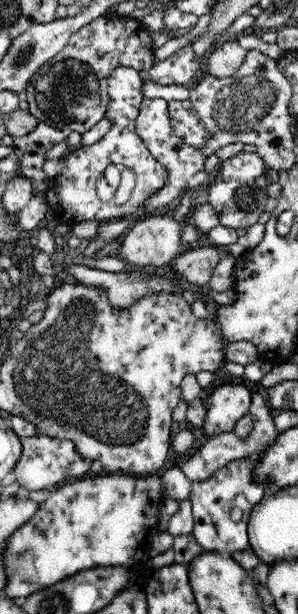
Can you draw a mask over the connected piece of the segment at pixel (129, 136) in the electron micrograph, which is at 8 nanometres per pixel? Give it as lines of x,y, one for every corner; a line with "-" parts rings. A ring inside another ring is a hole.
118,67
112,71
109,82
109,103
105,117
111,122
111,129
98,141
90,145
73,148
70,155
63,158
60,174
53,180
53,188
47,194
47,203
53,217
60,223
75,223
81,221
116,220
127,214
134,214
148,197
156,190
165,186
166,168
154,159
136,130
136,118
139,114
141,80
138,71
132,67
-
110,164
130,168
137,176
136,187
131,192
131,198
121,205
104,202
95,194
97,182

